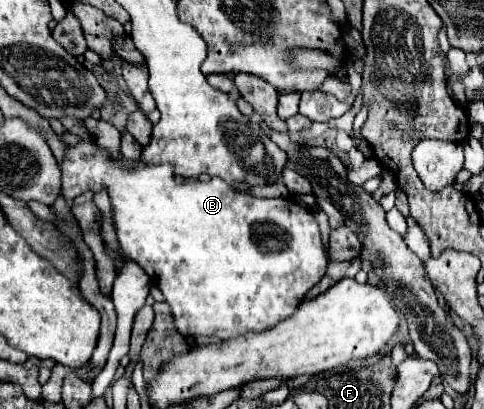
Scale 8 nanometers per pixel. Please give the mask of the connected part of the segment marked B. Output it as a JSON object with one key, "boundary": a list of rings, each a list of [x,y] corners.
{"boundary":[[[95,143],[69,147],[63,161],[65,199],[83,191],[107,189],[113,205],[117,241],[125,255],[137,261],[171,305],[175,327],[185,337],[205,335],[231,339],[249,331],[261,333],[293,315],[305,293],[325,275],[327,259],[323,255],[319,225],[315,213],[293,199],[257,199],[235,191],[219,177],[207,183],[175,183],[171,165],[151,165],[141,171],[125,171],[109,159]]]}

